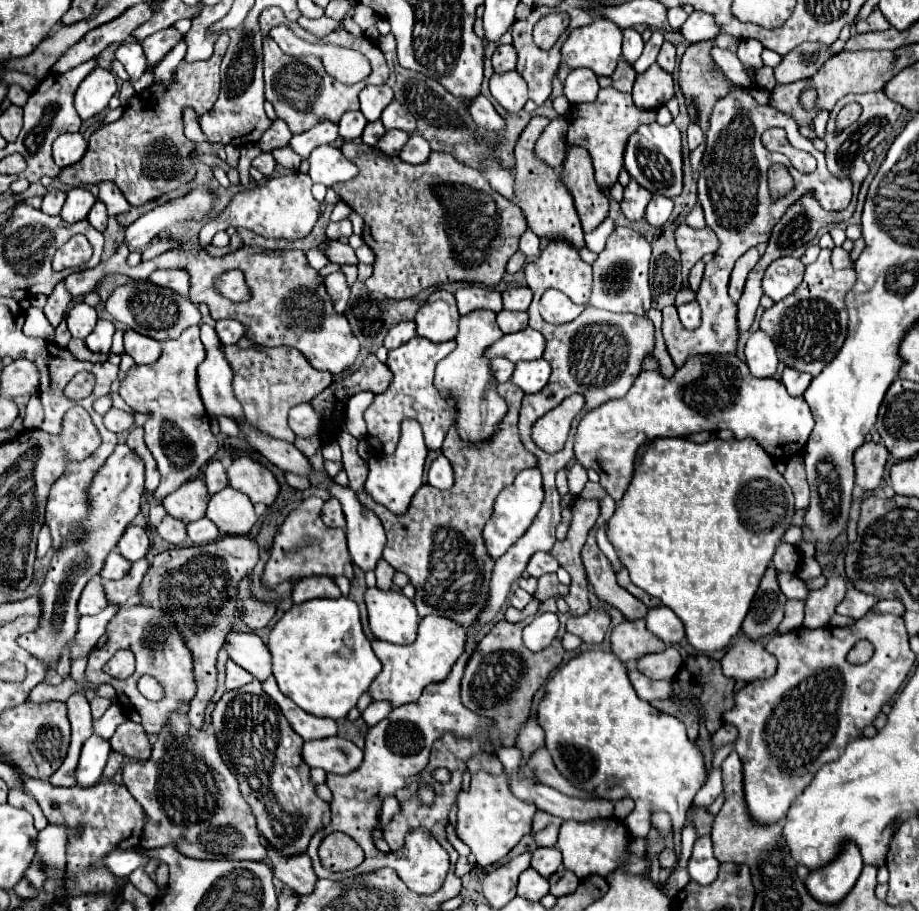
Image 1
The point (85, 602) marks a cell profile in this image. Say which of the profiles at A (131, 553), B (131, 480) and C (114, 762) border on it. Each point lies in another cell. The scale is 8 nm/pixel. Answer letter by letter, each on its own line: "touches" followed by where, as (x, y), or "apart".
A: apart
B: touches (81, 592)
C: apart

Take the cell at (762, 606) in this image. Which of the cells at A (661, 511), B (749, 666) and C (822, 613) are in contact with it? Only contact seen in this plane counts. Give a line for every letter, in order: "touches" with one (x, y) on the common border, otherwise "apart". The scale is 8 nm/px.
A: touches (753, 597)
B: touches (750, 637)
C: apart

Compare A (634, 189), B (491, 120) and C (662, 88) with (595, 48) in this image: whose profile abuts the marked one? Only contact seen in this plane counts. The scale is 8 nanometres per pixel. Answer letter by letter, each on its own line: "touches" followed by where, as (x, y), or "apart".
A: apart
B: apart
C: apart

